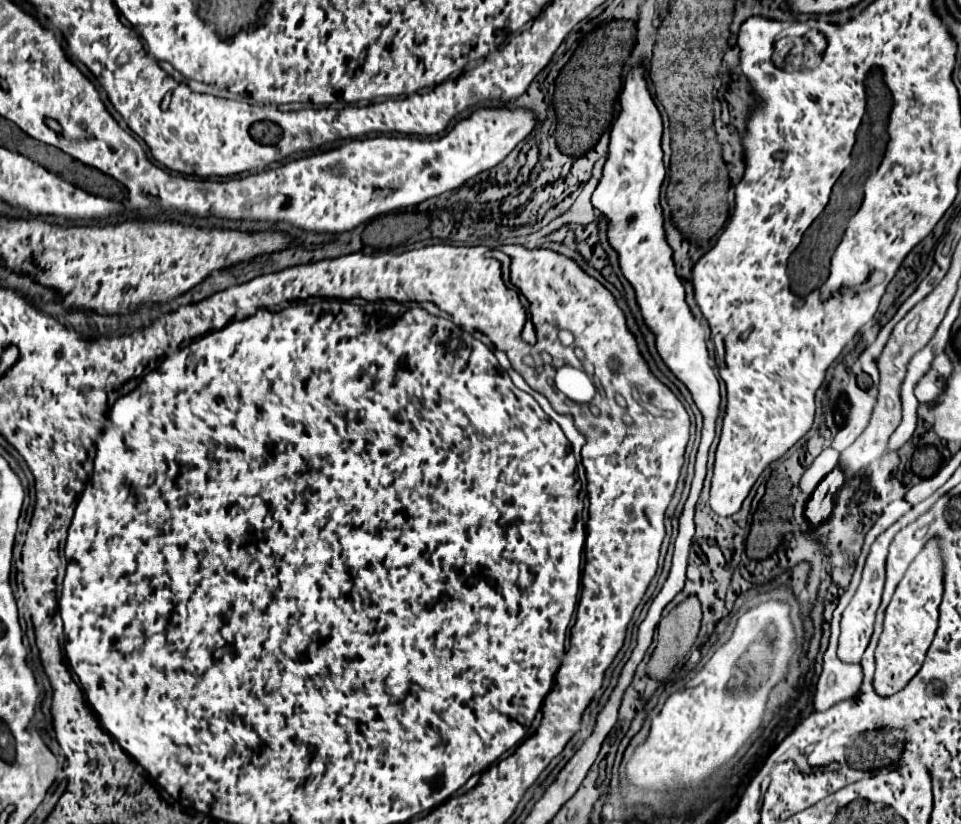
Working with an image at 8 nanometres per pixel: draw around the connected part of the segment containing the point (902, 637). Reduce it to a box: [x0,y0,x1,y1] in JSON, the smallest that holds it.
[874,537,944,695]

